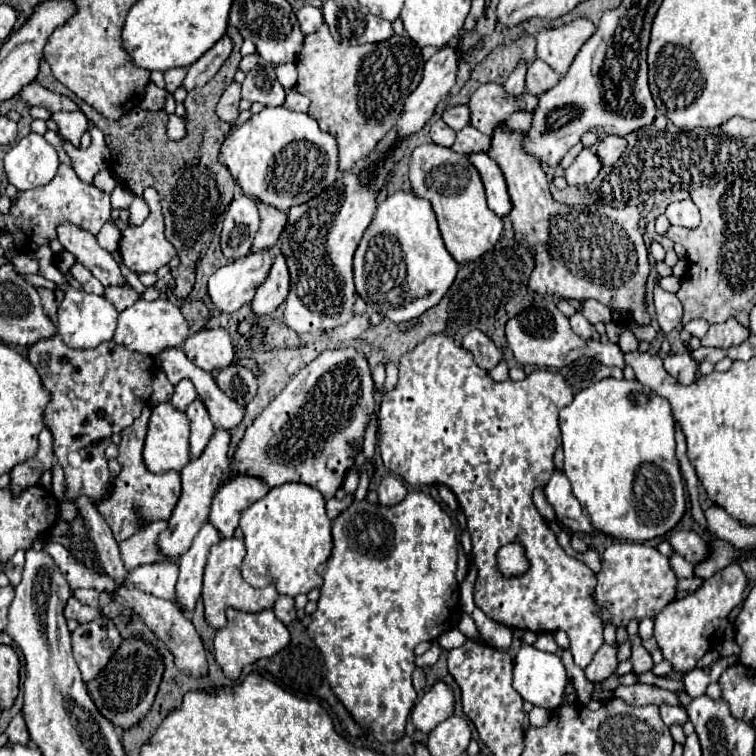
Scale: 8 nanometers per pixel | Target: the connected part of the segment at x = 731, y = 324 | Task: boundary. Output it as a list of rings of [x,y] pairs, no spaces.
[[[726,319],[724,323],[710,325],[708,333],[702,337],[704,347],[718,347],[718,349],[728,349],[734,345],[740,345],[746,341],[750,331],[742,327],[736,319]]]

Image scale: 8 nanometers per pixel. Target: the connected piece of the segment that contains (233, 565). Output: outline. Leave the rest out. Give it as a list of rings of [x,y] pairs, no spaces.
[[[222,539],[220,543],[216,543],[210,551],[206,569],[204,569],[204,587],[202,587],[202,601],[204,601],[204,615],[210,627],[220,629],[226,623],[226,609],[238,609],[238,611],[246,611],[246,613],[258,613],[264,609],[272,609],[276,599],[278,599],[278,591],[276,587],[266,587],[266,589],[254,589],[252,585],[248,585],[242,575],[240,575],[240,565],[244,559],[244,541],[242,539]]]

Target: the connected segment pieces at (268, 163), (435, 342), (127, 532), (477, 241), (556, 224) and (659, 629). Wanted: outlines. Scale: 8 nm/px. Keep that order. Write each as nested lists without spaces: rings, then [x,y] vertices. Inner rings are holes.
[[[282,105],[264,107],[244,125],[230,131],[220,147],[220,163],[230,171],[248,197],[280,211],[288,211],[294,205],[310,201],[336,181],[338,145],[330,133],[320,131],[310,115],[290,111]]]
[[[432,335],[400,361],[398,385],[394,391],[384,395],[380,405],[378,447],[384,465],[410,485],[446,485],[458,497],[458,503],[466,513],[472,553],[478,569],[474,591],[476,605],[490,619],[506,627],[518,627],[534,633],[552,633],[556,629],[566,631],[574,663],[584,669],[604,643],[602,621],[598,607],[592,601],[596,575],[588,565],[564,553],[546,519],[532,503],[532,491],[548,483],[554,469],[554,451],[562,443],[558,411],[572,403],[572,399],[574,393],[570,385],[554,369],[536,369],[518,383],[496,383],[490,379],[488,371],[474,363],[472,353],[456,345],[452,337]],[[516,539],[520,539],[526,549],[530,569],[522,577],[506,579],[496,567],[496,551]]]
[[[144,407],[142,415],[120,433],[122,441],[118,445],[120,449],[118,461],[122,465],[122,471],[112,481],[112,495],[108,495],[108,499],[102,499],[98,503],[98,511],[106,519],[116,541],[124,541],[140,529],[140,519],[136,511],[140,511],[140,517],[148,519],[148,523],[158,521],[158,519],[170,519],[172,509],[176,507],[178,497],[180,497],[180,473],[178,471],[166,471],[166,473],[154,475],[144,467],[142,447],[144,447],[146,425],[148,425],[150,413],[152,413],[150,407]]]
[[[436,143],[420,145],[414,149],[410,159],[410,183],[416,197],[432,203],[444,245],[456,263],[472,263],[492,251],[492,247],[500,241],[502,219],[488,209],[482,179],[476,167],[468,161],[468,155],[458,155]]]
[[[498,127],[492,135],[492,149],[488,155],[498,163],[498,167],[504,173],[506,185],[508,185],[508,195],[512,201],[512,211],[508,213],[516,243],[530,247],[534,253],[534,271],[528,279],[528,289],[540,295],[552,295],[556,299],[564,301],[586,301],[586,299],[596,299],[620,313],[624,313],[622,321],[638,321],[648,325],[650,317],[644,307],[644,289],[646,289],[646,279],[650,273],[650,263],[648,263],[648,251],[642,241],[642,233],[638,231],[638,207],[624,207],[624,209],[614,209],[608,205],[566,205],[556,201],[550,195],[548,189],[548,179],[540,163],[528,155],[522,149],[522,133],[512,133],[504,131]]]
[[[728,565],[714,577],[706,579],[698,591],[672,601],[668,607],[664,607],[664,611],[660,611],[660,615],[654,621],[654,637],[664,653],[664,659],[672,663],[674,671],[692,671],[698,659],[722,641],[724,627],[728,625],[728,613],[738,603],[742,603],[742,593],[746,585],[748,579],[744,571],[738,565]]]

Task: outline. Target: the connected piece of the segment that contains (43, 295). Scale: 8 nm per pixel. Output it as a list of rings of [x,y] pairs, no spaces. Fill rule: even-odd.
[[[38,287],[38,293],[40,293],[40,299],[42,299],[42,305],[44,305],[44,313],[54,319],[56,315],[56,307],[58,307],[58,301],[56,301],[56,295],[52,289],[44,289],[44,287]]]

